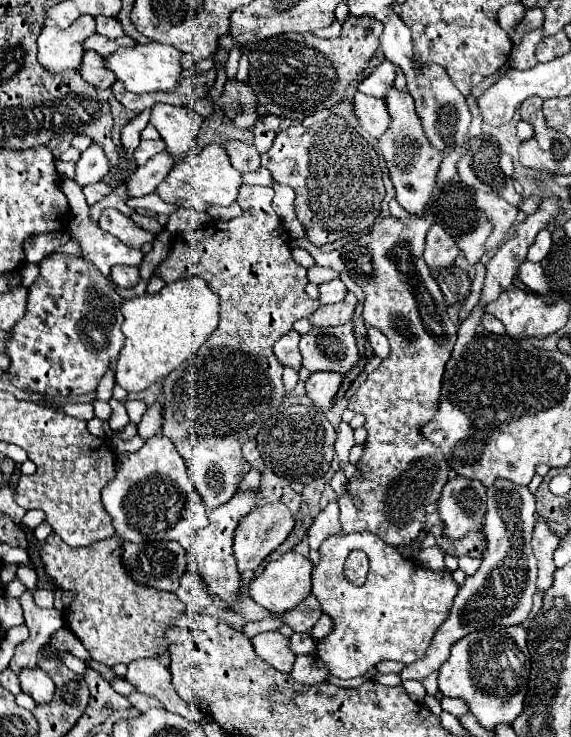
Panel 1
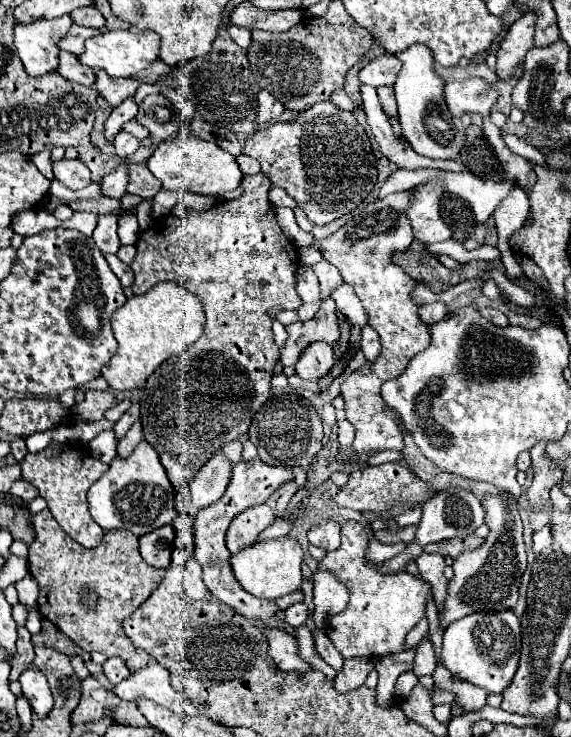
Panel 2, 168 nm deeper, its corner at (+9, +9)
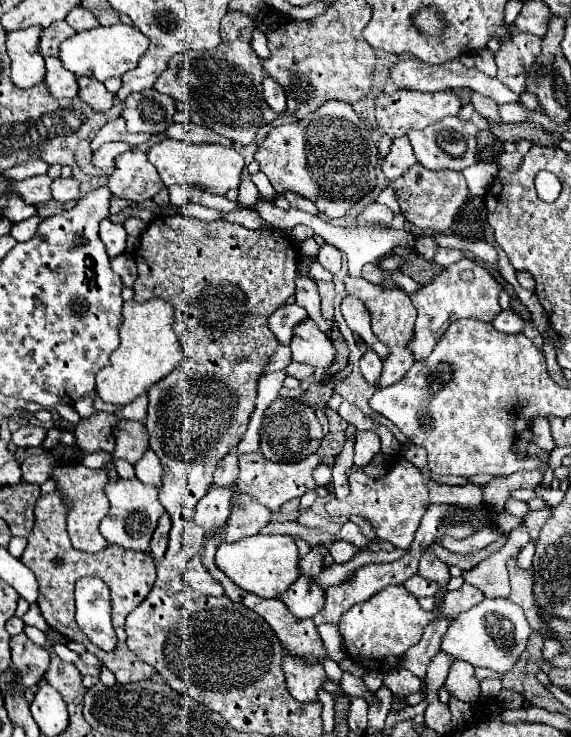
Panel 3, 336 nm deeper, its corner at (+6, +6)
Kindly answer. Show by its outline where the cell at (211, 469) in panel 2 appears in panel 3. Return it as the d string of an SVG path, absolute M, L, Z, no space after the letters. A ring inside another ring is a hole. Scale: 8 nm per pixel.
M213 485L197 503L193 521L205 531L205 539L217 533L231 513L231 489Z

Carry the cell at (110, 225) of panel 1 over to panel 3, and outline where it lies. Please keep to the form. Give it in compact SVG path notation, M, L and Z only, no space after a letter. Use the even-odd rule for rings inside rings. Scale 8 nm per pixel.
M103 219L101 227L99 227L99 237L105 243L109 257L117 257L117 255L121 255L125 251L127 233L125 233L123 225L115 225L109 219Z

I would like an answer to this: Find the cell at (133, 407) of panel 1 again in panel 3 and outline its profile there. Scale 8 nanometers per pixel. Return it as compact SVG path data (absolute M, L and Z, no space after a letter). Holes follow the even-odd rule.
M147 451L143 455L143 459L135 465L135 473L137 473L137 479L147 485L161 487L163 483L163 467L159 463L159 457L153 451Z

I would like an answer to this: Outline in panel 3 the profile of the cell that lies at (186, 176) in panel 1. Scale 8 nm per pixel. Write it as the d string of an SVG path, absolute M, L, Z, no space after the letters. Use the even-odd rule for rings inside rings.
M177 139L159 141L149 149L147 157L155 165L161 181L167 187L181 183L181 185L199 187L203 191L207 189L209 193L215 193L215 195L225 195L229 189L237 189L241 171L245 167L243 157L233 147L221 147L221 145L209 145L209 143L195 145L195 143L185 143Z

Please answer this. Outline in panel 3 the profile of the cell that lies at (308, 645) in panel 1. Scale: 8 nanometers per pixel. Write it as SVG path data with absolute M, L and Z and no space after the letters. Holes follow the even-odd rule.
M299 575L299 579L283 593L281 601L289 607L289 611L299 617L299 619L307 619L307 617L315 617L325 603L325 595L321 585L315 583L315 579Z

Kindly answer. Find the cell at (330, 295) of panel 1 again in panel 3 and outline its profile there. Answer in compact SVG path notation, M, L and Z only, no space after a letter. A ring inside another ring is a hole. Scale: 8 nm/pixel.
M297 277L295 279L295 297L297 297L297 305L301 305L309 317L321 327L323 333L331 333L333 329L333 321L331 319L323 319L321 309L319 309L319 291L315 287L315 281L311 277Z

